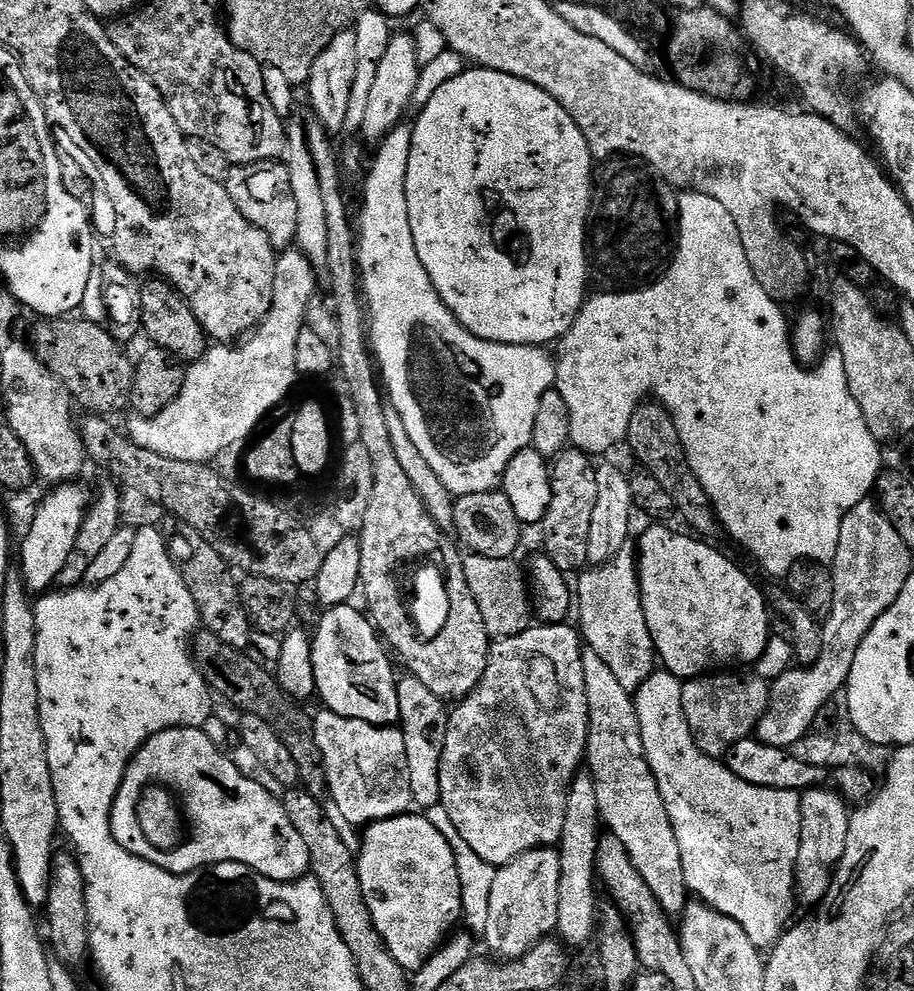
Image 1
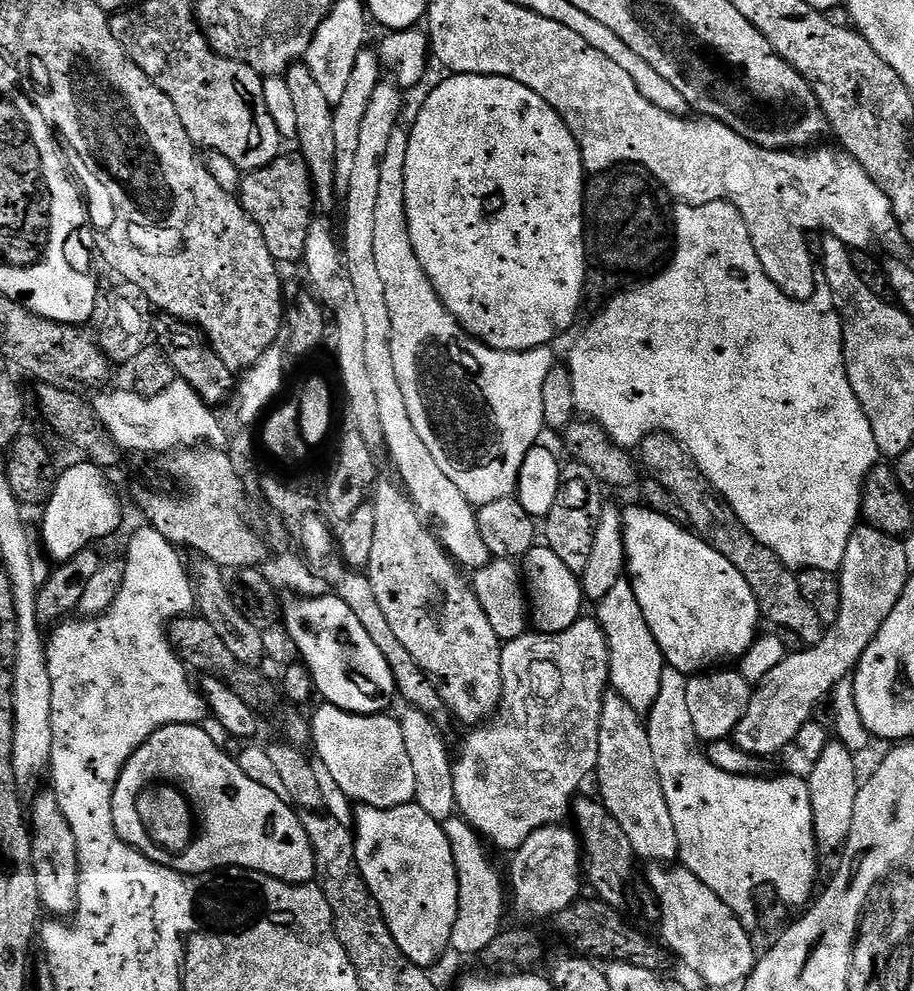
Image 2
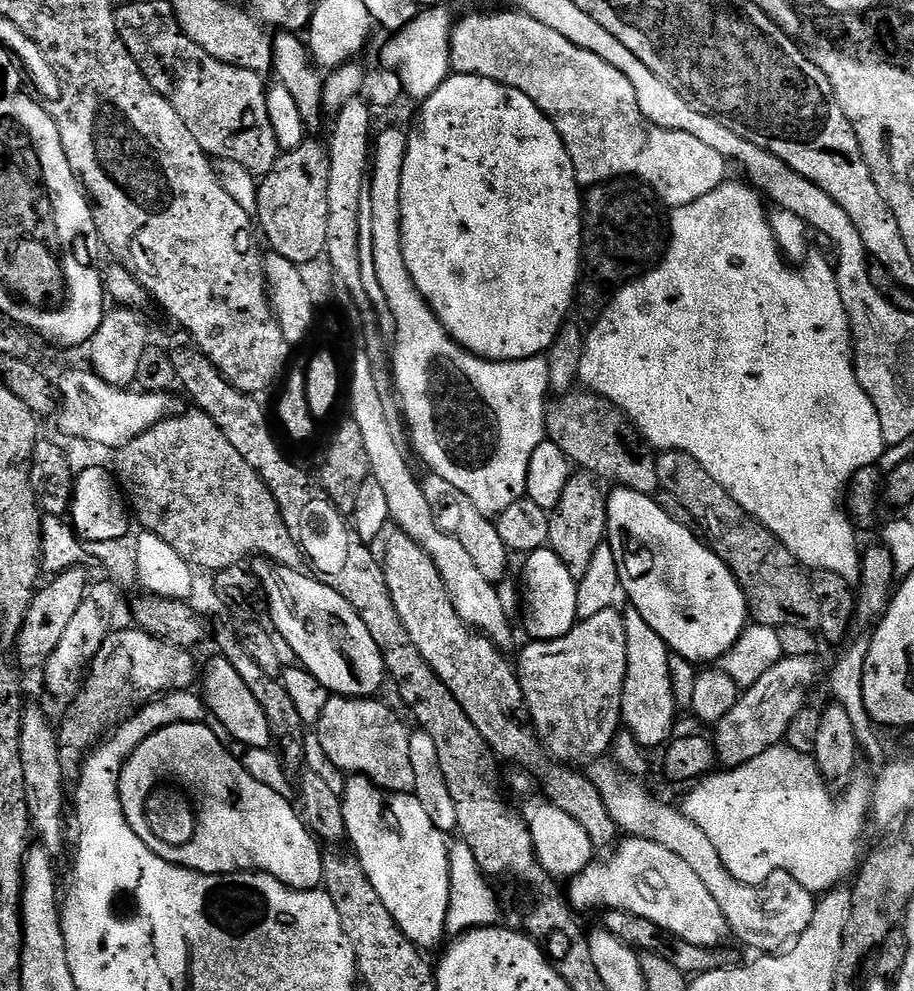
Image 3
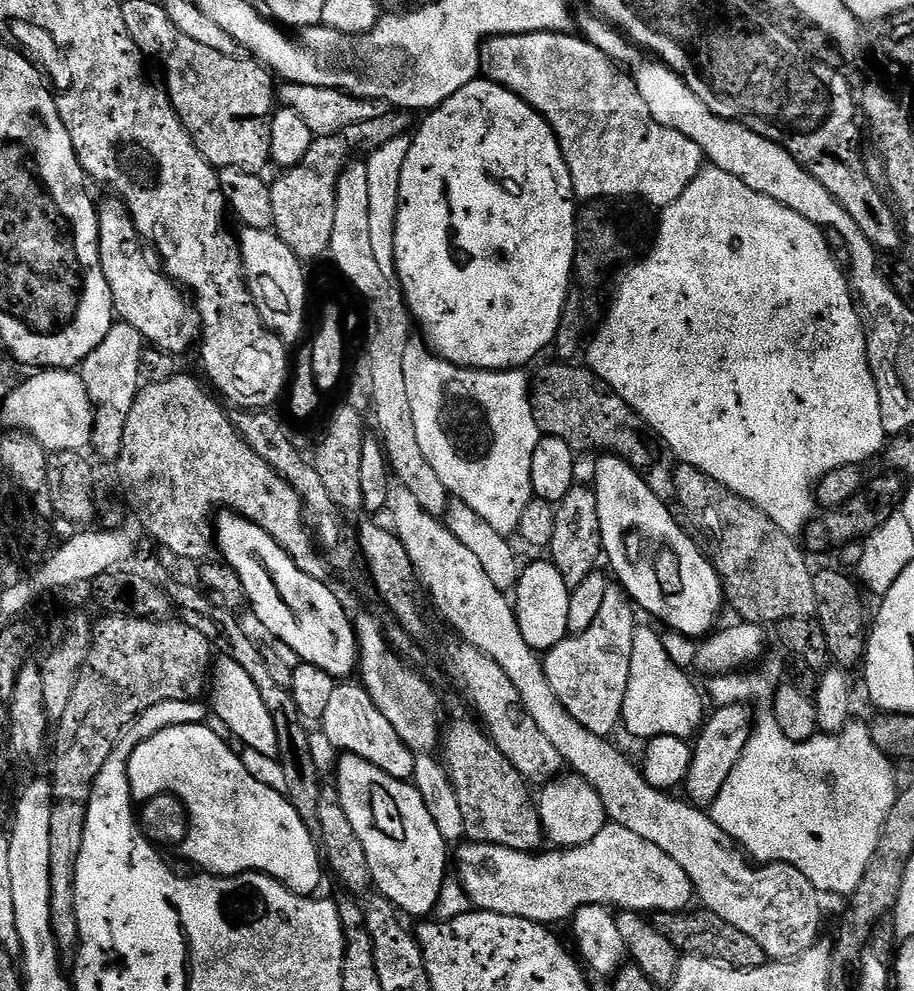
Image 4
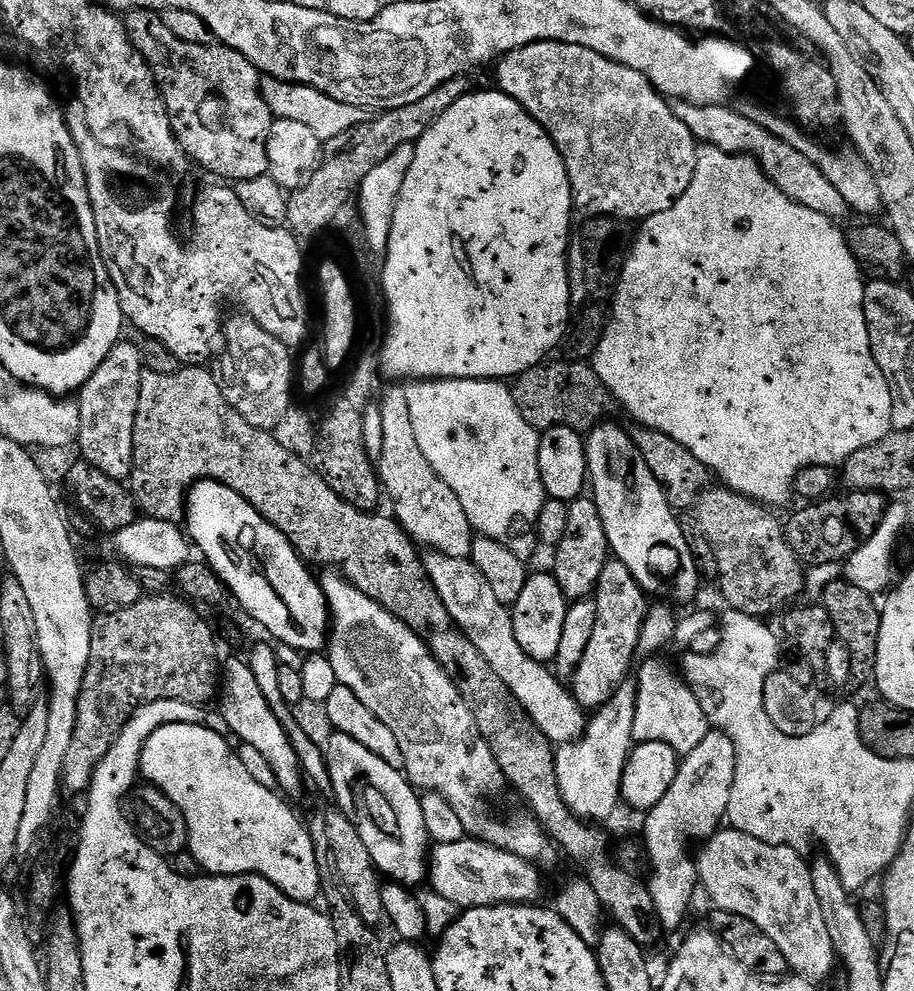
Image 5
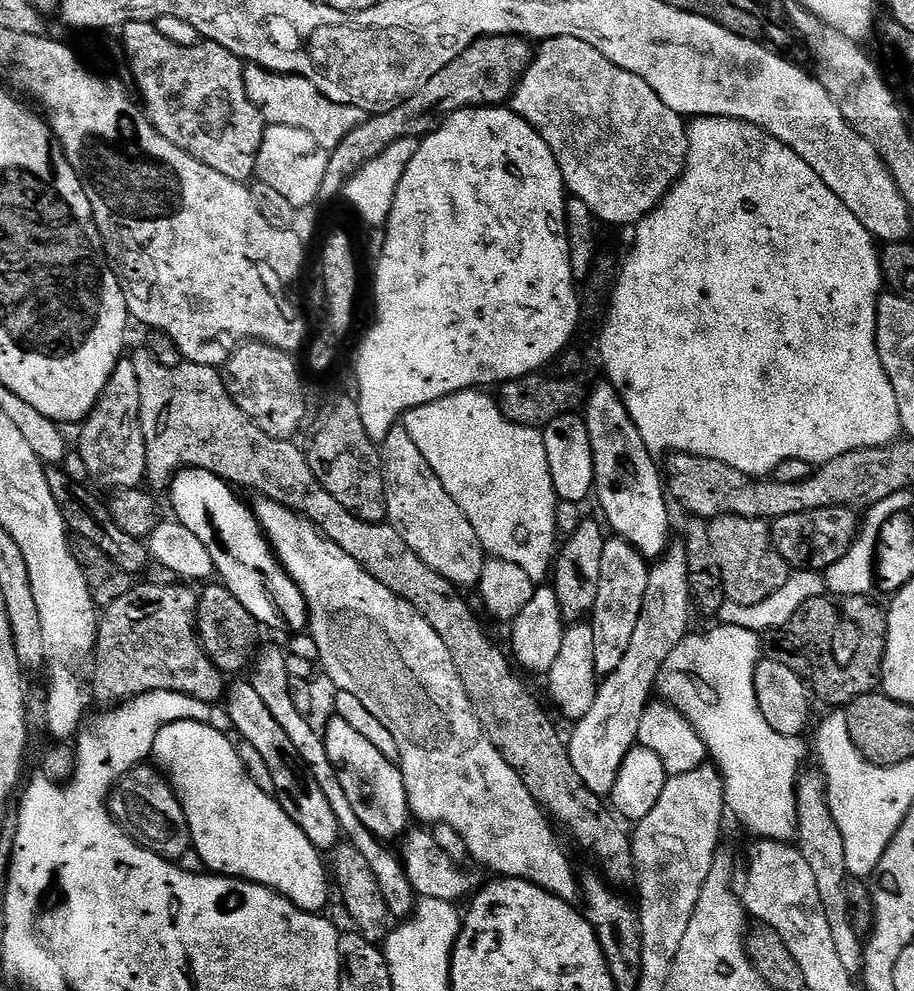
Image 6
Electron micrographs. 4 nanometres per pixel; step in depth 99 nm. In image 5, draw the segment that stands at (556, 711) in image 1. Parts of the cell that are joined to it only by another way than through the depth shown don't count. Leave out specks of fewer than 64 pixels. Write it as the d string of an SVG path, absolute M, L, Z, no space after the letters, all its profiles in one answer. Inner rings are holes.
M615 558L605 564L596 583L594 599L598 606L598 622L594 622L594 634L586 646L586 654L582 654L582 662L578 662L570 677L570 691L585 710L601 708L629 679L628 671L632 668L632 659L637 659L642 626L650 607L649 597L642 586L638 586L634 574Z

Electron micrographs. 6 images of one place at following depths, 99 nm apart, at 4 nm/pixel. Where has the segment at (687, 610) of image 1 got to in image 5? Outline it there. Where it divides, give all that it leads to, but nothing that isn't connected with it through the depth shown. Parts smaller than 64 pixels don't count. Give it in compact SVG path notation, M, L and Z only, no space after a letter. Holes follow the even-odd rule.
M612 423L599 424L597 428L587 433L584 441L590 496L596 501L598 514L602 514L602 526L606 526L606 538L611 555L621 560L626 570L630 570L630 574L634 574L638 586L642 586L646 594L661 591L659 596L661 601L677 600L678 603L684 604L687 600L694 599L696 591L702 586L696 560L692 557L686 538L683 537L677 513L670 506L662 486L658 486L658 478L650 474L650 466L646 466L646 458L642 458L632 432ZM667 584L673 584L676 588L664 588Z

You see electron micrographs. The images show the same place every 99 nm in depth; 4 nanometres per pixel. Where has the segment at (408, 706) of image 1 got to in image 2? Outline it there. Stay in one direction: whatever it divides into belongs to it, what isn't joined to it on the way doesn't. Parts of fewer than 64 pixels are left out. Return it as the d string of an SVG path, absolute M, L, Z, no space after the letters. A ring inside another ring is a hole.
M409 707L408 712L399 713L402 726L402 739L406 742L406 751L410 754L410 763L414 766L414 786L416 787L415 804L430 818L438 821L448 820L457 815L456 795L454 794L453 757L448 757L448 744L444 741L445 733L426 714L417 708Z

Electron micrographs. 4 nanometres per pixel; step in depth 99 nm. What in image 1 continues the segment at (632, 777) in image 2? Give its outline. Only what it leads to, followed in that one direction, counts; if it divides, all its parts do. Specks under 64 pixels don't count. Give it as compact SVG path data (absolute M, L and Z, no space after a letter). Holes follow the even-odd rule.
M585 651L582 666L586 674L586 702L590 706L586 768L591 772L594 786L598 790L600 819L606 825L607 831L616 836L622 846L626 846L630 862L634 862L638 874L642 874L642 882L646 882L646 886L654 890L654 898L658 898L662 910L666 910L673 918L679 917L690 902L686 874L682 870L682 850L678 850L678 834L674 834L670 814L666 814L666 802L662 802L662 790L658 790L654 770L650 770L648 759L644 757L642 730L633 693L623 688L622 682L618 682L618 677L611 672L610 666L606 666L606 662L602 662L596 652Z

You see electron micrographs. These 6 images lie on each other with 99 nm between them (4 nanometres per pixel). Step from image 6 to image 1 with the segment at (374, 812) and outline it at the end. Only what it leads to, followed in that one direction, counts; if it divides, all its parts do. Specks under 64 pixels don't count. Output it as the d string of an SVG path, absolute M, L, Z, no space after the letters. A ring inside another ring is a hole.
M405 814L395 816L389 820L375 820L374 823L367 825L363 829L364 841L360 844L360 852L358 848L358 867L360 870L360 881L362 882L362 894L366 898L366 906L370 906L370 918L374 922L378 934L386 942L390 954L394 954L394 962L398 962L398 966L402 966L405 972L409 974L416 973L427 962L428 957L444 943L449 933L453 931L452 924L459 925L462 920L462 886L458 882L458 866L454 862L454 850L450 850L450 842L446 842L446 838L442 838L442 834L428 821L427 815L412 815Z

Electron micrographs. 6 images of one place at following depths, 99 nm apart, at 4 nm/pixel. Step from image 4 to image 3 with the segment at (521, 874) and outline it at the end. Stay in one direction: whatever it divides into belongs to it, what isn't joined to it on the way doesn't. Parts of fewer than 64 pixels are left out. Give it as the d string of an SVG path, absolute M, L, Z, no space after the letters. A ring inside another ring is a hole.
M628 836L621 839L614 850L605 856L608 856L605 860L593 859L591 864L567 881L566 899L573 909L581 910L587 906L587 898L580 896L580 884L593 876L600 883L601 890L608 892L605 896L593 898L592 904L599 910L626 910L630 914L638 914L638 918L650 918L654 926L662 926L668 935L682 938L694 946L718 948L727 941L724 939L729 939L728 923L726 914L722 914L722 906L714 902L702 878L698 878L692 867L678 858L678 854L666 850L666 846L658 846L658 842L653 840Z

